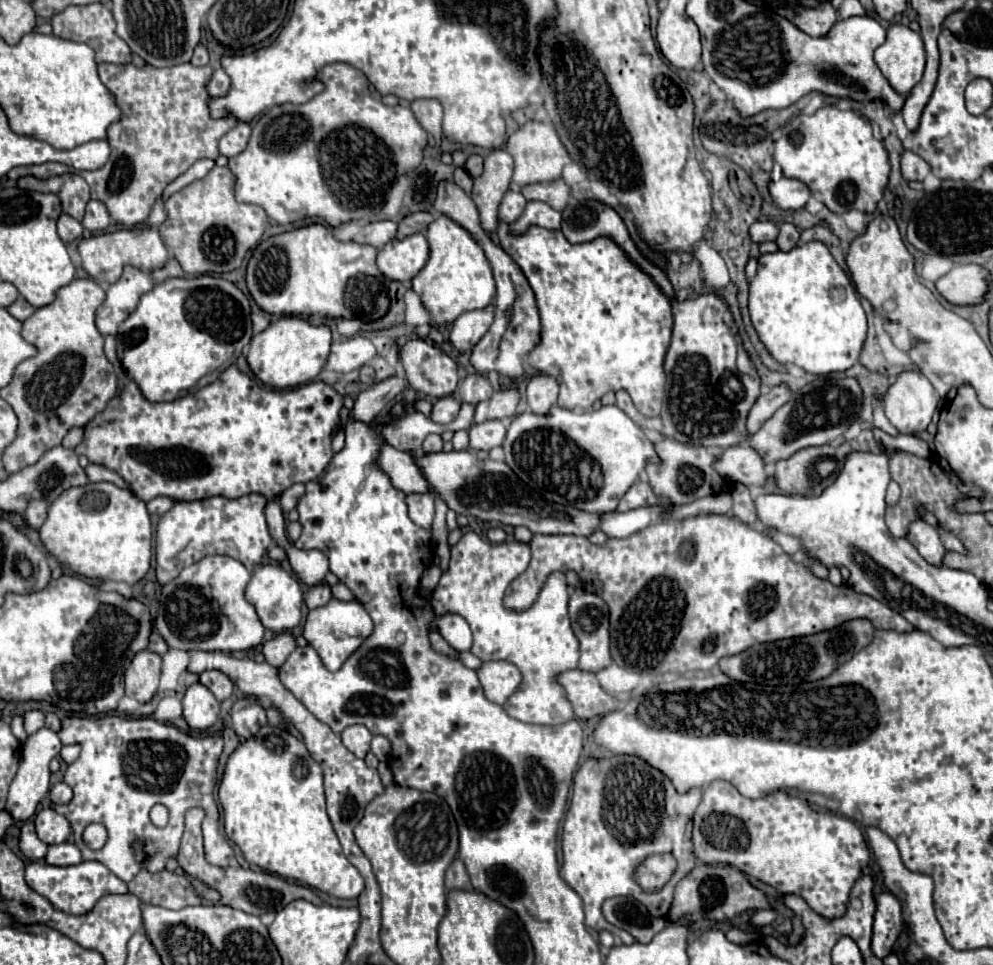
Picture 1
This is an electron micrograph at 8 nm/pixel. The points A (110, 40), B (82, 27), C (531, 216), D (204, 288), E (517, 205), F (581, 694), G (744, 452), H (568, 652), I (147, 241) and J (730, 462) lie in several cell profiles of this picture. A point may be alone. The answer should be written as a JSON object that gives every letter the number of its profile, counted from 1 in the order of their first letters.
{"A":1,"B":1,"C":2,"D":3,"E":4,"F":5,"G":6,"H":7,"I":8,"J":6}

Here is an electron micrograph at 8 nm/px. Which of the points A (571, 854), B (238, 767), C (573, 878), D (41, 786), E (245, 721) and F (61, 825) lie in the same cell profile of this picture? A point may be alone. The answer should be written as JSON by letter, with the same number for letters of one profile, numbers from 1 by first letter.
{"A":1,"B":2,"C":1,"D":3,"E":4,"F":5}

